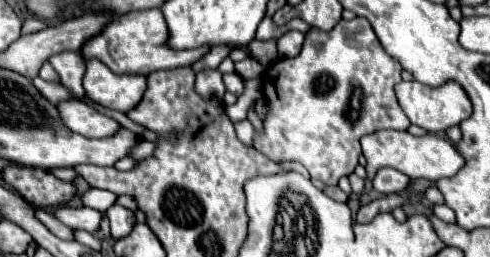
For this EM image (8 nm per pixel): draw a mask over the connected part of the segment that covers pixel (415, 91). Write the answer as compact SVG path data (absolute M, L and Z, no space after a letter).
M417 80L399 82L395 86L395 94L397 94L397 100L399 100L401 108L405 110L407 118L411 120L411 124L425 128L427 132L447 130L449 126L459 124L461 120L471 116L471 100L469 100L467 92L463 92L463 88L459 88L459 84L455 84L455 80L441 84L439 88L427 88L427 84L419 84Z

